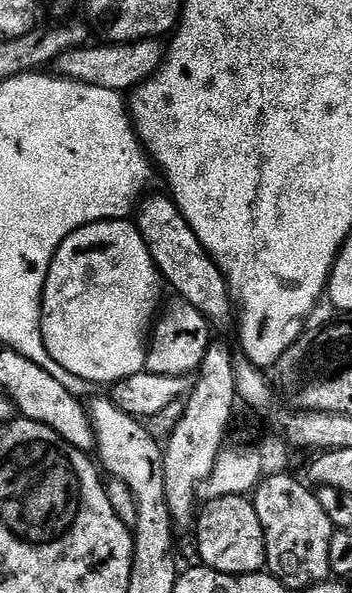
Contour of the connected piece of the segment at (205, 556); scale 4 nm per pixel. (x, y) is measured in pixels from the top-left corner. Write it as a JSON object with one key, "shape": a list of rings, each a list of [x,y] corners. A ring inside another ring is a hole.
{"shape":[[[221,496],[210,500],[207,511],[199,521],[197,549],[204,568],[223,574],[241,576],[260,572],[266,561],[265,528],[248,496]]]}

